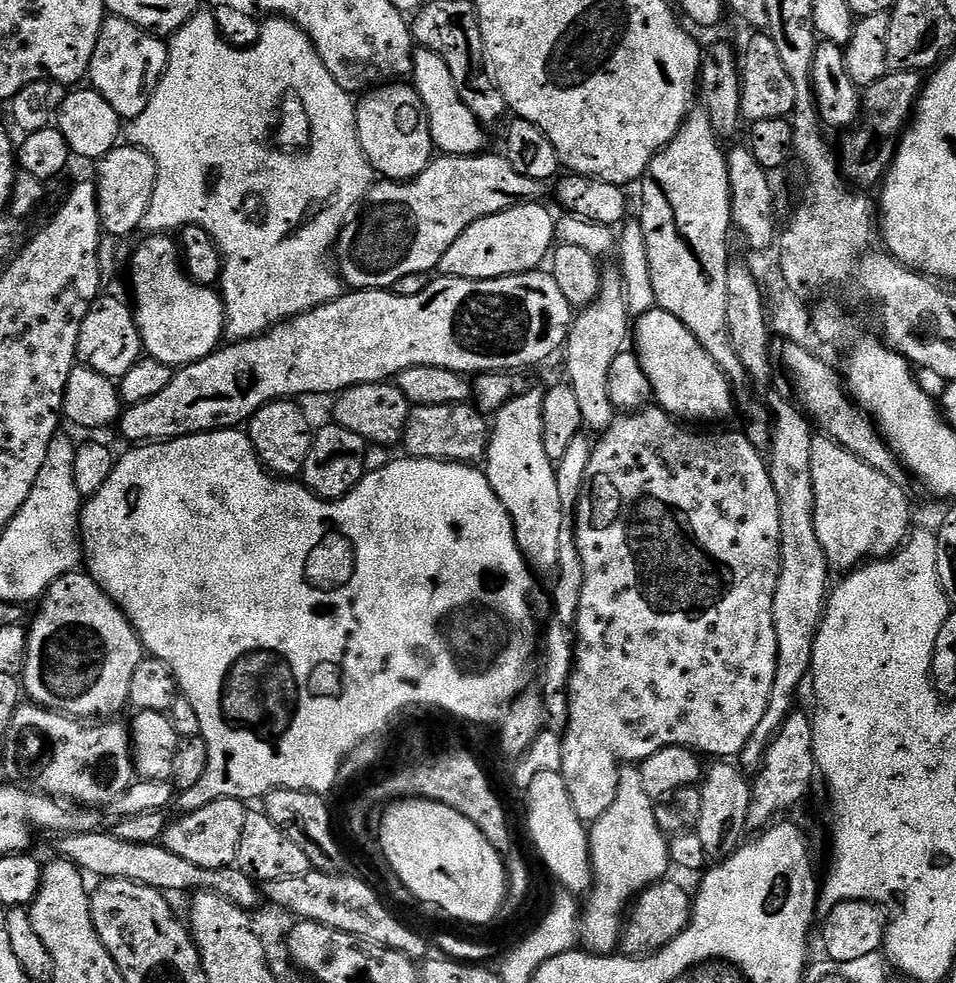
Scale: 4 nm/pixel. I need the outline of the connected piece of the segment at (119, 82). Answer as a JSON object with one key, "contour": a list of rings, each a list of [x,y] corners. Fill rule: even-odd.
{"contour":[[[109,15],[98,34],[98,46],[94,46],[94,58],[90,58],[87,79],[92,91],[102,94],[102,98],[114,106],[114,114],[127,122],[136,120],[138,114],[150,106],[150,98],[167,65],[168,45],[161,37],[134,26],[134,22]]]}

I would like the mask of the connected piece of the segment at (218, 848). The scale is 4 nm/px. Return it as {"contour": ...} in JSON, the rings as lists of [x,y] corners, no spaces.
{"contour":[[[215,800],[193,812],[177,815],[177,820],[165,827],[162,843],[170,854],[178,854],[178,858],[186,858],[186,862],[194,862],[194,866],[231,868],[236,862],[245,815],[245,801]]]}

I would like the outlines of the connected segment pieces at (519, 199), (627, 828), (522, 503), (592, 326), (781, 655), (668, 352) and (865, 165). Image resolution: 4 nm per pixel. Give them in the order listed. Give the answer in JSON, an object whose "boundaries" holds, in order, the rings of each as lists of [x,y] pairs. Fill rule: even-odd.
{"boundaries":[[[[497,154],[488,156],[446,156],[437,155],[422,174],[415,180],[381,179],[373,183],[371,190],[364,196],[358,211],[349,219],[338,241],[338,275],[345,285],[352,290],[378,288],[391,289],[398,278],[406,274],[419,272],[435,273],[440,267],[442,254],[454,246],[454,242],[474,222],[483,216],[493,216],[516,208],[520,204],[535,204],[543,201],[545,181],[534,178],[522,178],[510,166],[507,156]]],[[[623,764],[619,770],[620,785],[618,786],[618,794],[614,798],[614,802],[610,806],[610,810],[606,810],[606,814],[602,814],[602,818],[591,821],[588,828],[588,858],[592,866],[592,886],[587,893],[588,905],[583,905],[582,908],[582,944],[587,951],[593,954],[612,954],[619,949],[620,946],[620,933],[624,931],[624,921],[626,913],[629,911],[630,905],[635,901],[640,893],[645,892],[651,884],[659,884],[661,880],[669,875],[668,868],[670,869],[670,861],[668,859],[668,840],[666,833],[660,826],[660,821],[656,819],[657,805],[654,803],[654,798],[650,794],[646,794],[646,786],[642,782],[642,774],[637,765]]],[[[532,388],[529,392],[521,391],[495,413],[482,471],[488,477],[494,494],[498,494],[498,502],[502,502],[502,506],[506,506],[506,514],[510,514],[512,529],[524,559],[537,573],[551,573],[559,566],[562,505],[558,498],[557,465],[546,454],[544,445],[543,405],[544,392]]],[[[617,265],[603,267],[598,277],[600,281],[599,294],[594,303],[581,309],[573,319],[572,329],[564,347],[566,354],[566,376],[574,394],[577,395],[578,406],[581,407],[585,427],[594,434],[602,434],[612,425],[616,417],[616,407],[609,398],[609,376],[611,363],[623,353],[626,340],[630,338],[630,313],[625,298],[625,286],[620,268]]],[[[791,399],[788,400],[776,400],[770,404],[771,411],[774,413],[770,445],[772,457],[769,455],[766,460],[768,473],[774,482],[774,494],[778,494],[778,510],[780,511],[780,573],[778,586],[774,590],[774,610],[772,611],[774,634],[778,634],[778,662],[774,670],[774,686],[770,689],[770,702],[766,702],[766,714],[762,714],[754,734],[750,734],[750,742],[746,742],[746,746],[738,757],[739,767],[744,770],[759,769],[764,762],[766,750],[778,734],[782,722],[786,722],[786,718],[797,707],[796,695],[799,694],[800,687],[803,684],[805,687],[809,679],[816,631],[820,629],[820,621],[824,618],[824,610],[830,595],[828,559],[822,550],[822,542],[818,542],[818,534],[814,530],[814,478],[810,474],[814,428],[803,411]]],[[[659,306],[640,314],[634,324],[634,342],[635,338],[635,351],[642,370],[646,370],[646,378],[650,378],[655,403],[665,412],[684,422],[724,420],[731,414],[733,385],[729,384],[714,358],[702,350],[698,338],[694,338],[674,314]]],[[[889,71],[878,82],[871,84],[862,96],[862,119],[847,133],[842,152],[842,171],[849,181],[856,180],[860,190],[875,189],[883,181],[896,157],[896,150],[904,130],[908,127],[920,101],[922,76],[919,72]]]]}

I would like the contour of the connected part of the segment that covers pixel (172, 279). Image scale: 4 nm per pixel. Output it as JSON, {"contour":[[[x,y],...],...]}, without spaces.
{"contour":[[[148,236],[140,245],[136,248],[136,253],[132,256],[132,296],[136,299],[136,304],[134,303],[134,315],[136,317],[136,325],[140,331],[140,343],[142,345],[143,351],[147,353],[149,357],[163,364],[168,364],[173,370],[179,370],[186,364],[193,364],[198,362],[202,358],[212,355],[217,348],[221,347],[222,341],[220,339],[225,339],[226,336],[226,321],[224,318],[224,298],[220,295],[219,291],[215,287],[200,284],[197,280],[191,280],[188,277],[188,273],[185,272],[182,263],[182,257],[180,255],[180,249],[178,247],[177,241],[172,240],[168,236]]]}

